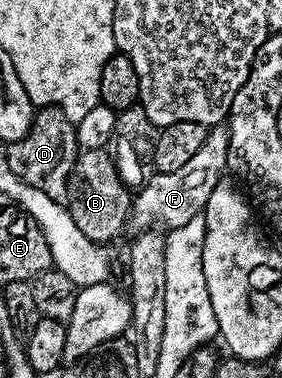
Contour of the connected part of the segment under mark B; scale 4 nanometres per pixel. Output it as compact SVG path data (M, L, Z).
M110 149L84 150L76 157L67 181L65 205L73 216L73 224L94 242L111 244L122 232L133 214L133 194L121 180Z

